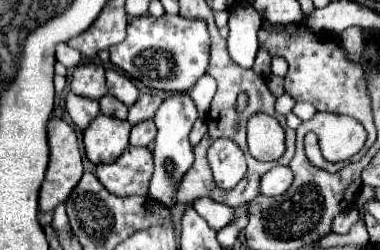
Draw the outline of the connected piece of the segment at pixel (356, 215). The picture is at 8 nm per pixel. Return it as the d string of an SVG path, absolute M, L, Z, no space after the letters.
M356 207L341 212L332 222L332 231L338 234L347 234L352 224L361 220L361 214Z

